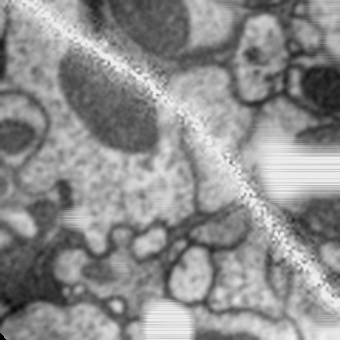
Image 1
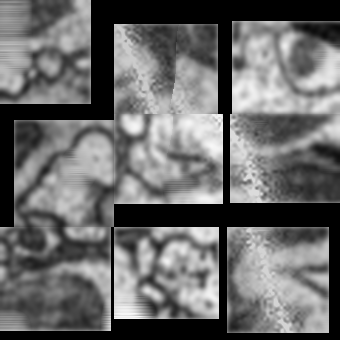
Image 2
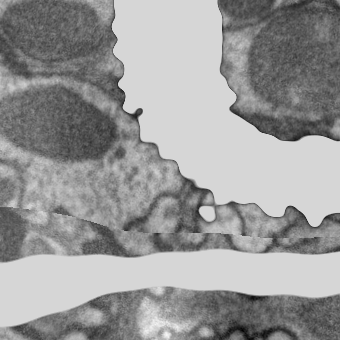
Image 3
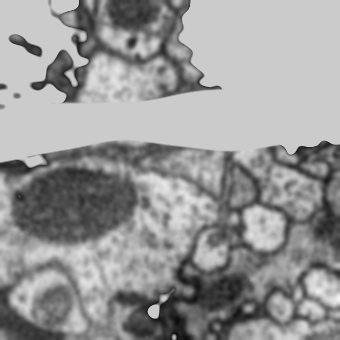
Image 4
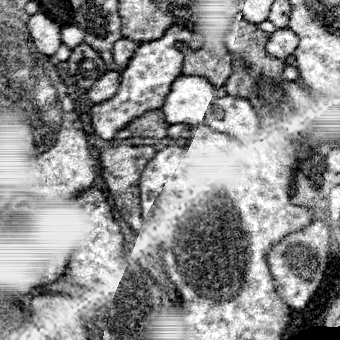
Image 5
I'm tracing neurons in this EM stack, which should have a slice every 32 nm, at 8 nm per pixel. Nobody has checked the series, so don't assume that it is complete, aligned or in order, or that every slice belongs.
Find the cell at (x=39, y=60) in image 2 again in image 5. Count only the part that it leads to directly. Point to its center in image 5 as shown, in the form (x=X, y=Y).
(x=282, y=44)

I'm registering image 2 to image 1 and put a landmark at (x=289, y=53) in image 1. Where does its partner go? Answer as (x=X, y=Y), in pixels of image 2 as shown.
(x=179, y=306)

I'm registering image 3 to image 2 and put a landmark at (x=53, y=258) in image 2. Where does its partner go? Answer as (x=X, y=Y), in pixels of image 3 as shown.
(x=284, y=124)

